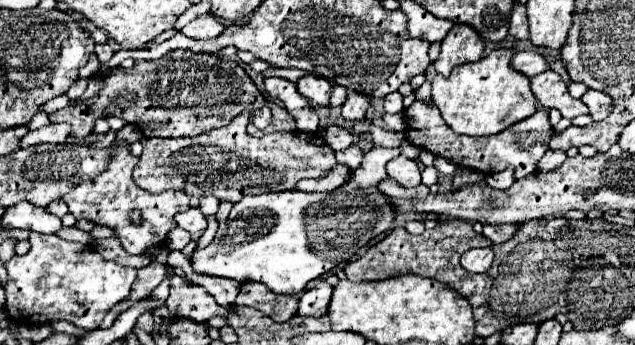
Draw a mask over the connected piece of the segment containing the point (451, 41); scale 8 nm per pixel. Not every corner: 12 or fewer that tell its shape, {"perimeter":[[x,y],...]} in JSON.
{"perimeter":[[455,24],[433,66],[447,78],[455,66],[477,62],[483,42]]}

